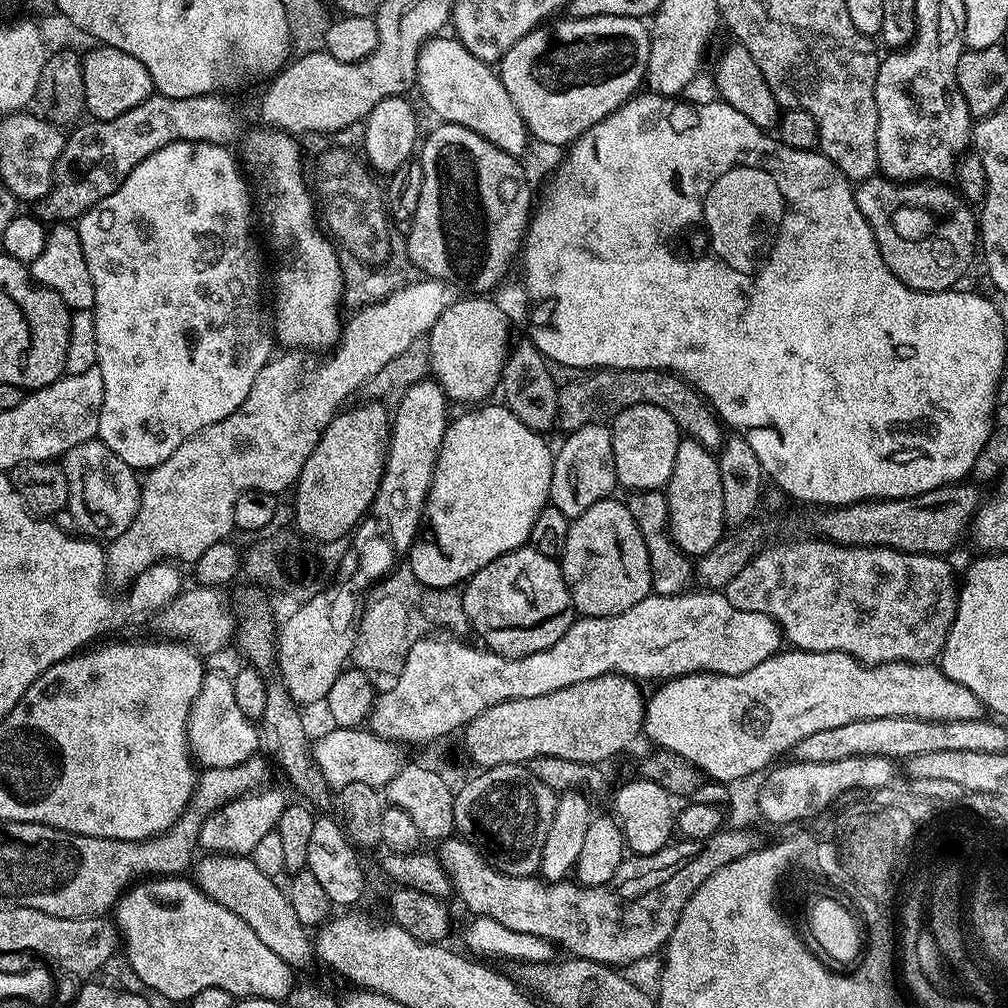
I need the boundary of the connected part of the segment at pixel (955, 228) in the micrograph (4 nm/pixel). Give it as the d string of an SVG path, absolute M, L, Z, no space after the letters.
M877 174L859 181L854 191L858 210L862 210L886 266L907 288L946 292L959 285L956 283L978 256L978 220L951 187L940 182L897 182Z

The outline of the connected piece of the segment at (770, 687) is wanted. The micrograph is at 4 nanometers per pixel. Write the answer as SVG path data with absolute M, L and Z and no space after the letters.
M781 650L776 655L766 658L766 662L758 662L754 670L746 670L746 674L737 676L722 676L714 672L693 672L691 676L678 676L671 680L663 681L660 688L651 697L647 697L644 706L644 722L642 725L643 735L653 740L657 749L665 752L673 752L686 762L700 769L701 773L712 782L733 782L748 776L751 772L763 773L782 752L788 753L795 749L796 744L802 738L808 738L810 734L818 734L818 730L834 730L834 726L846 726L846 722L858 722L870 718L886 718L887 716L909 716L919 720L978 720L982 716L980 699L964 686L958 686L950 678L946 678L944 671L935 663L908 664L904 660L895 660L889 664L861 664L850 654L845 652L802 652L799 650Z

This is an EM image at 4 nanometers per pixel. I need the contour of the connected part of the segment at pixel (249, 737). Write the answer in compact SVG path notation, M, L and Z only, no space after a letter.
M205 671L202 690L198 690L198 698L190 710L188 746L192 749L193 757L204 768L238 766L257 755L261 747L260 729L257 721L242 714L242 706L238 706L234 698L234 686L229 673Z

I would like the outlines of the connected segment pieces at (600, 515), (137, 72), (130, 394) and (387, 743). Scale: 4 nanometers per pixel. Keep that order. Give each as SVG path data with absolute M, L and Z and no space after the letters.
M616 498L594 502L594 506L590 506L590 510L586 510L583 514L575 517L575 519L569 523L568 533L566 534L566 546L558 558L558 563L564 575L566 586L570 590L573 609L575 609L580 616L617 616L626 610L630 610L630 606L642 602L642 598L646 598L652 592L652 564L648 560L648 547L642 538L642 534L638 530L638 526L634 522L634 518L630 514L627 503L620 501L619 504Z
M92 46L87 53L83 53L82 59L82 82L84 83L84 106L87 115L92 120L113 120L118 118L120 114L126 114L128 110L134 110L134 106L138 106L142 102L146 102L146 98L153 95L152 79L146 70L146 66L142 66L142 62L138 62L138 58L130 58L130 54L126 54L122 50L114 50L113 48L105 48L103 46Z
M174 142L162 150L150 154L102 202L98 202L90 210L86 210L78 221L78 231L82 250L86 254L86 266L90 266L90 278L94 282L94 306L91 314L94 318L94 334L98 334L98 358L96 367L102 374L102 414L98 418L98 439L106 445L126 466L134 470L151 470L157 468L186 438L198 434L198 430L206 430L206 426L214 426L214 422L222 422L222 418L230 418L242 402L246 402L246 394L250 394L250 386L254 386L254 378L258 378L258 370L266 366L274 355L274 324L264 313L264 300L260 291L264 288L264 272L260 269L260 252L252 245L248 231L254 228L254 196L250 191L249 181L238 163L237 157L228 153L223 144L202 144L200 142Z
M332 726L329 729L329 732L322 733L317 740L315 737L314 743L311 745L311 754L313 762L317 764L318 770L322 772L322 777L332 790L341 790L349 786L350 782L364 782L368 786L384 790L391 779L398 774L400 768L406 764L405 749L401 745L394 740L383 740L380 736L375 736L367 727L338 728Z

